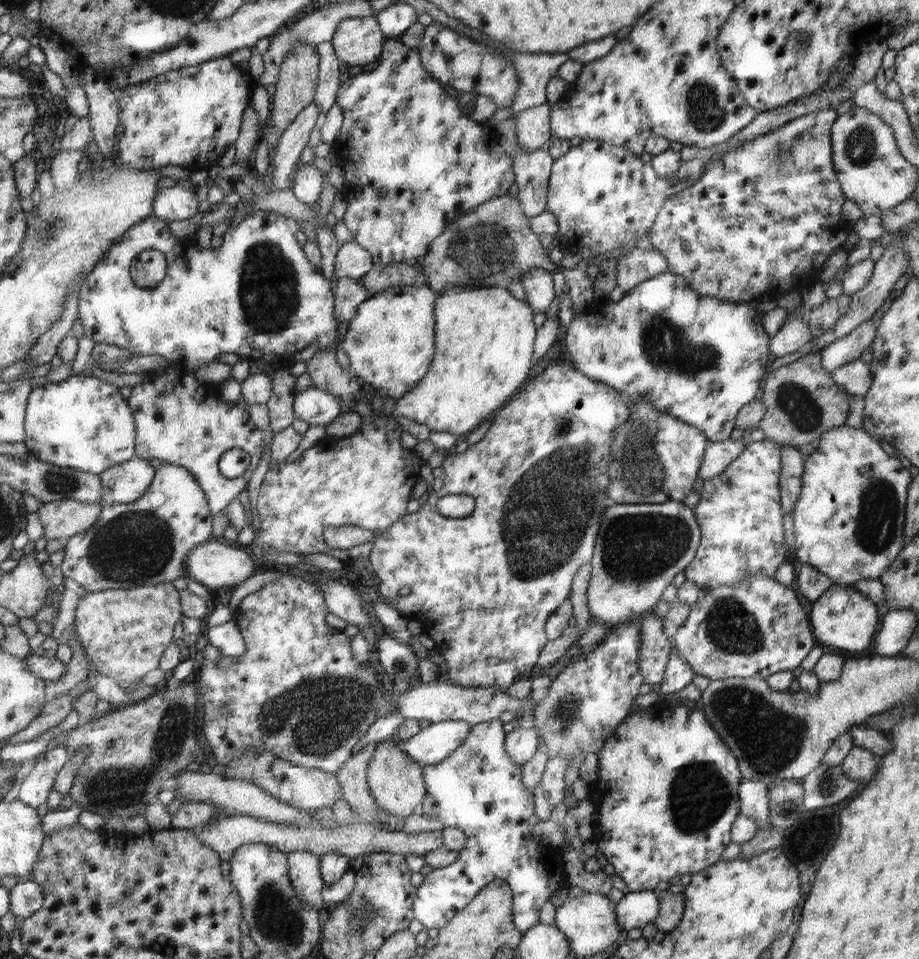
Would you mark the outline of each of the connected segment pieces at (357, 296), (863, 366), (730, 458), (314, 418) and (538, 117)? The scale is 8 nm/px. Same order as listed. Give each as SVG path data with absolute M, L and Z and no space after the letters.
M344 277L337 278L335 282L335 316L338 322L345 325L348 320L354 317L362 302L371 296L369 290L360 283L360 280Z
M856 360L842 365L832 376L838 386L843 386L850 396L864 396L872 386L870 366L862 360Z
M726 439L720 442L710 441L704 451L706 457L702 468L700 468L700 477L705 481L724 472L724 469L744 452L746 445L743 439Z
M312 386L304 392L295 393L293 411L295 417L314 426L331 423L346 411L346 407L344 400Z
M550 104L520 111L516 114L514 137L524 150L546 149L550 142Z

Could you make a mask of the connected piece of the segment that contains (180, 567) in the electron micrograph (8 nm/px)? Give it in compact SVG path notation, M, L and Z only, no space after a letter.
M163 462L155 470L155 480L144 497L128 505L105 504L99 520L88 531L69 538L59 567L66 579L70 578L86 590L97 593L101 590L154 586L172 582L181 576L187 577L188 553L214 538L214 517L203 487L186 467Z

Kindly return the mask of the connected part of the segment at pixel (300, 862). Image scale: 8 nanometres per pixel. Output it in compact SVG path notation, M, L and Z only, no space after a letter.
M288 852L287 856L296 897L300 901L306 901L314 909L326 911L329 905L323 898L326 883L322 875L322 859L312 852Z

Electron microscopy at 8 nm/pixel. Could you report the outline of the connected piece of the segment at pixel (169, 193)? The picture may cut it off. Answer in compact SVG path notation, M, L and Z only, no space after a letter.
M176 184L154 193L154 216L168 223L186 220L198 212L198 198L192 190Z

